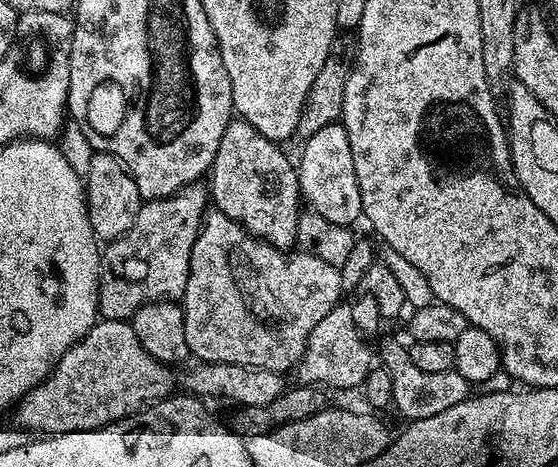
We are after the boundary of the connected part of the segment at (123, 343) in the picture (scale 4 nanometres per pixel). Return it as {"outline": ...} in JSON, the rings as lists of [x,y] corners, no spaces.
{"outline":[[[102,319],[60,357],[44,382],[18,402],[17,426],[45,437],[100,429],[137,415],[173,392],[174,375],[158,359],[155,352],[140,345],[140,337],[127,320]]]}

